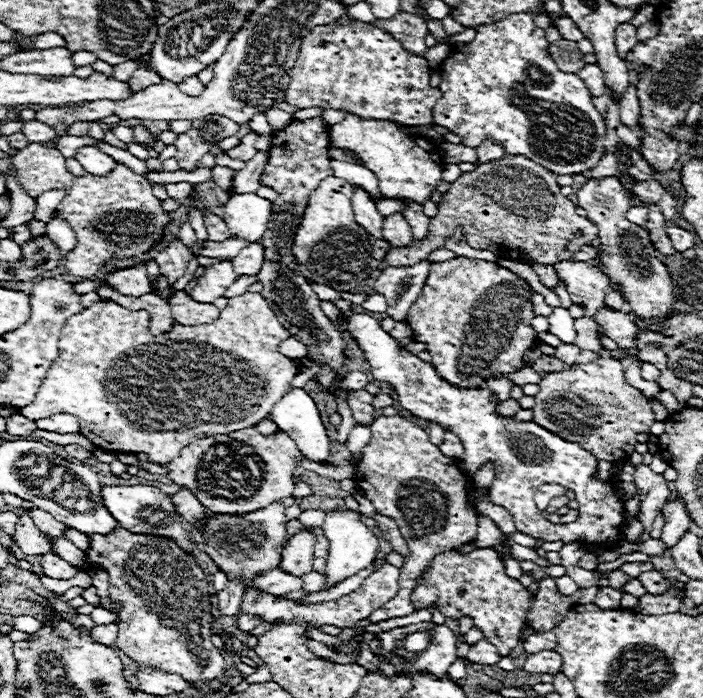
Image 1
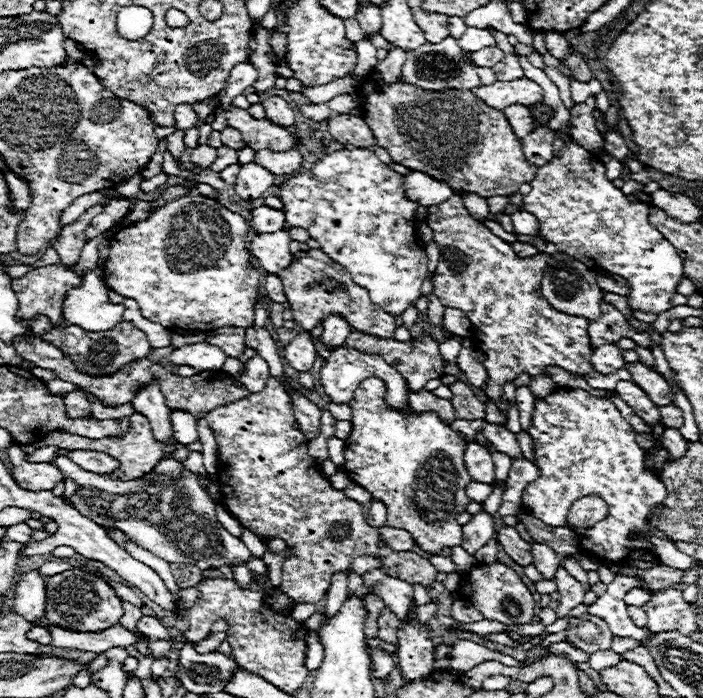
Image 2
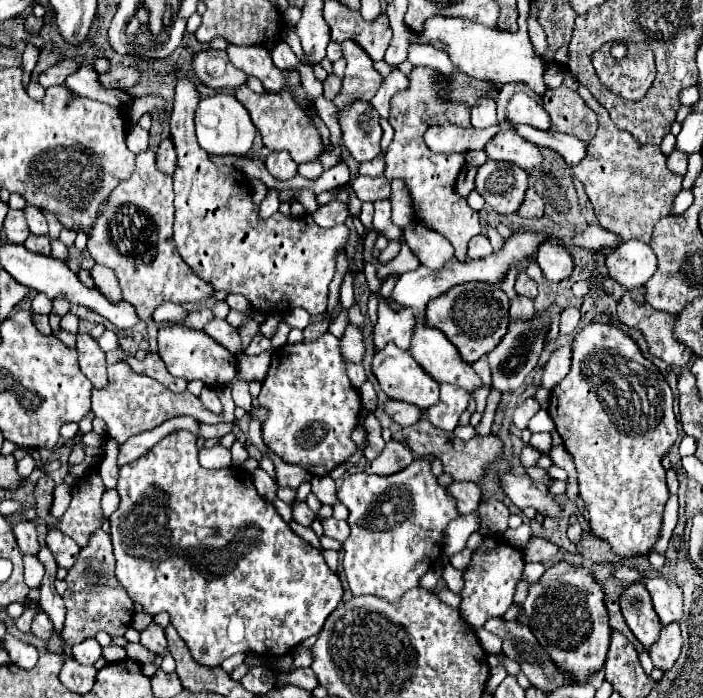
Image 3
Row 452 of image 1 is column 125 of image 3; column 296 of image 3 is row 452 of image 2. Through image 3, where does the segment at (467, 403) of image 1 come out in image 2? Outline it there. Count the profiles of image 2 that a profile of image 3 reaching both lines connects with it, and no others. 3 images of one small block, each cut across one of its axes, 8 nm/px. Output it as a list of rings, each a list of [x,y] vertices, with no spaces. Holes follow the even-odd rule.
[[[560,388],[560,390],[556,390],[554,394],[550,394],[548,398],[544,398],[544,400],[538,398],[538,400],[536,400],[536,408],[534,408],[534,414],[532,414],[532,428],[528,430],[528,434],[532,436],[534,452],[536,452],[536,466],[540,468],[540,476],[538,476],[534,482],[530,482],[530,484],[526,486],[526,490],[524,490],[524,494],[522,494],[522,504],[528,504],[528,508],[532,508],[532,512],[530,512],[532,516],[544,520],[548,526],[568,526],[568,524],[566,524],[566,516],[568,516],[568,508],[572,506],[572,502],[578,500],[578,498],[584,498],[584,496],[594,494],[594,496],[600,496],[600,498],[608,504],[608,518],[606,518],[604,522],[596,524],[592,530],[578,530],[580,546],[582,546],[584,552],[588,552],[590,556],[598,558],[602,564],[624,562],[624,560],[626,560],[632,552],[636,552],[636,550],[654,552],[654,548],[648,548],[648,544],[644,544],[644,540],[632,540],[632,542],[626,540],[626,534],[628,534],[632,528],[640,528],[640,530],[648,532],[646,526],[644,526],[644,522],[646,522],[646,518],[648,518],[648,512],[650,512],[652,506],[664,502],[664,498],[666,498],[666,488],[664,488],[664,484],[662,484],[660,480],[656,480],[656,478],[646,470],[646,466],[644,466],[644,456],[646,456],[646,452],[636,444],[636,430],[626,422],[626,418],[624,418],[624,416],[620,414],[620,410],[612,404],[612,400],[608,400],[608,398],[596,398],[596,396],[592,396],[592,394],[588,394],[586,390],[580,390],[580,388],[578,388],[578,390],[564,390],[564,388]]]

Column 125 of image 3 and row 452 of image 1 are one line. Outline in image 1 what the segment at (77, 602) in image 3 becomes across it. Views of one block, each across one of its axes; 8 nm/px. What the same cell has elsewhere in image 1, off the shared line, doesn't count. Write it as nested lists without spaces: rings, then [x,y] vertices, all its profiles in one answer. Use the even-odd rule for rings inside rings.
[[[600,356],[588,364],[574,364],[568,370],[546,374],[538,386],[540,392],[536,394],[532,420],[556,432],[556,436],[564,436],[564,440],[588,448],[596,460],[626,462],[636,448],[634,434],[648,432],[656,422],[646,398],[626,382],[620,360],[610,356]]]

